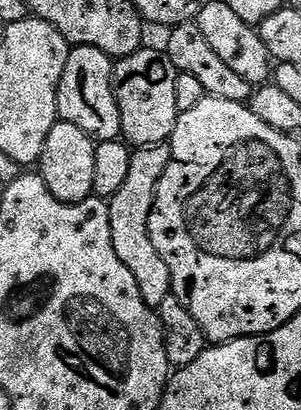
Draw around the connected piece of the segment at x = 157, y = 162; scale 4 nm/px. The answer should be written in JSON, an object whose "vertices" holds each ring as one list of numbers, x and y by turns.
{"vertices":[[155,143,153,147,138,147,133,150,130,161,130,173,118,193,114,193,108,203,110,209,110,229,114,237,114,253,130,273,134,273,134,281,138,281,138,289,142,292,142,301,153,309,159,309,162,301,172,294,172,274,162,261,158,249,154,249,154,241,150,241,150,213,156,200,158,181,162,181,162,173,166,173,166,165,172,160,172,149,168,143]]}

